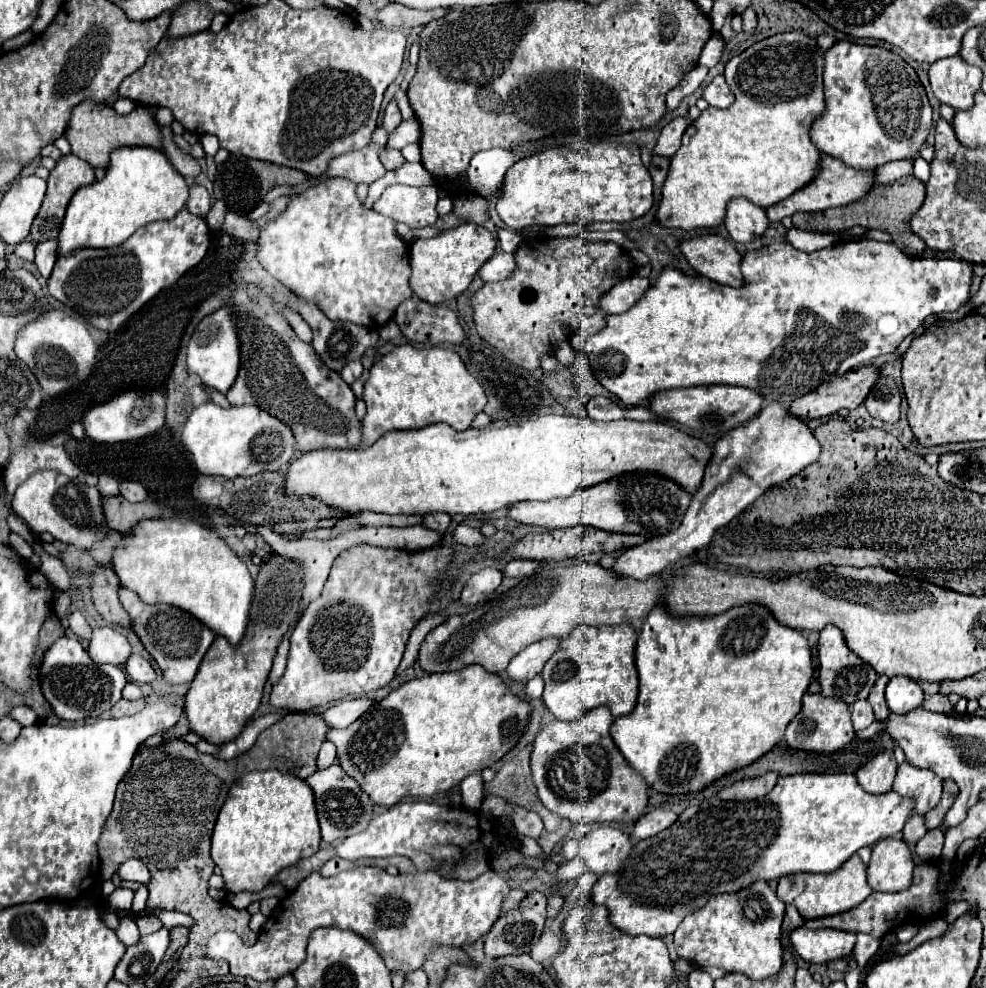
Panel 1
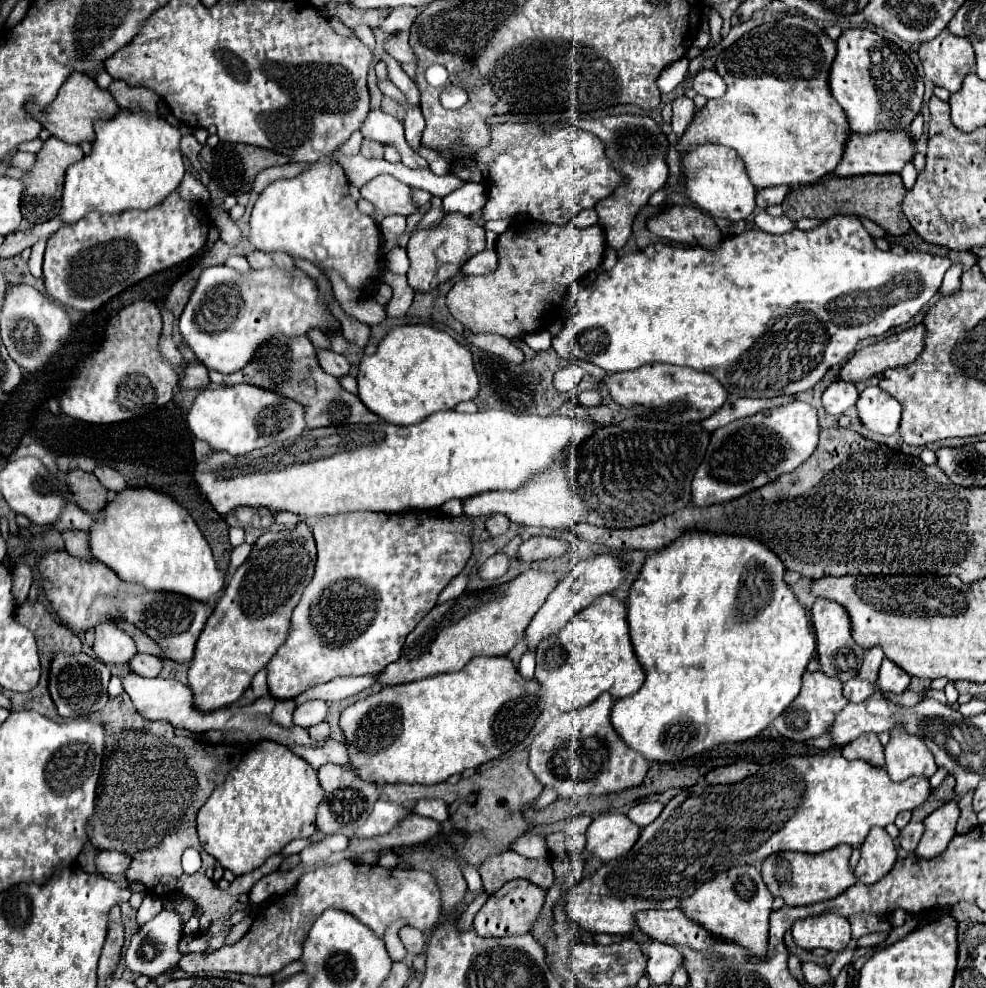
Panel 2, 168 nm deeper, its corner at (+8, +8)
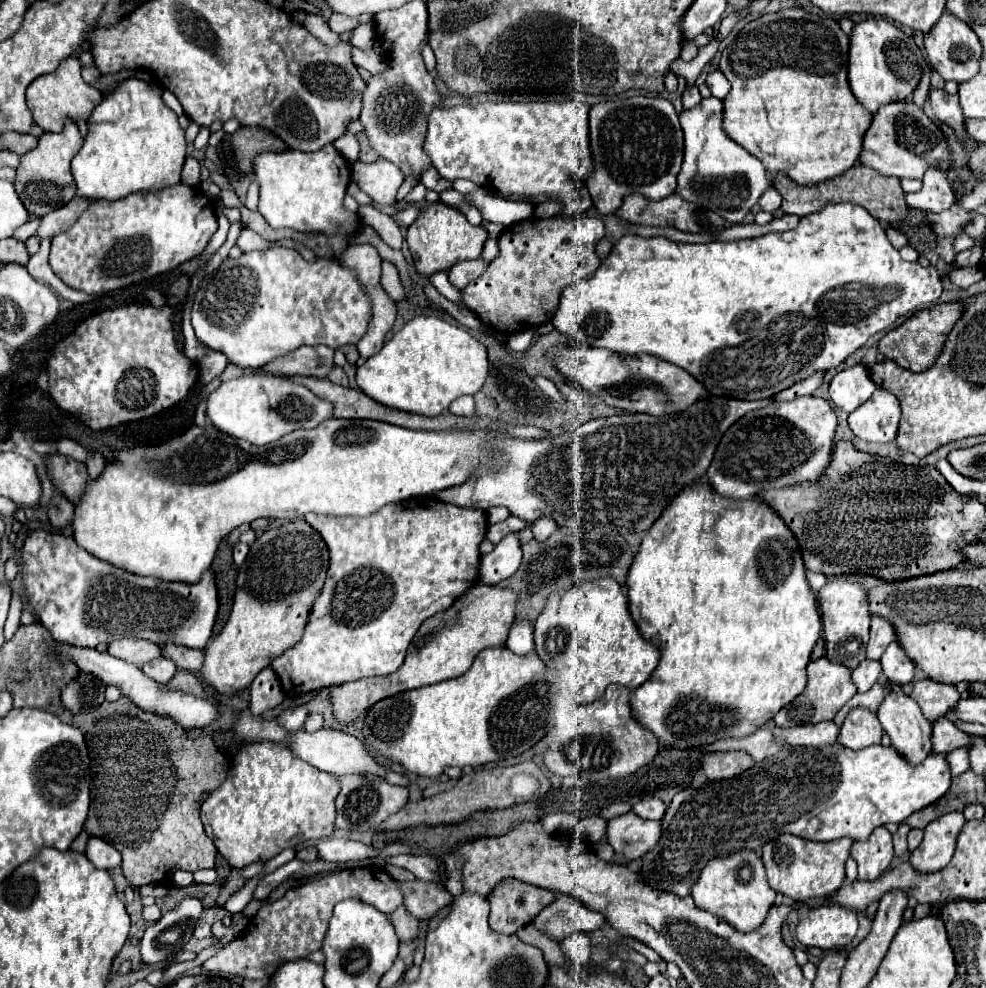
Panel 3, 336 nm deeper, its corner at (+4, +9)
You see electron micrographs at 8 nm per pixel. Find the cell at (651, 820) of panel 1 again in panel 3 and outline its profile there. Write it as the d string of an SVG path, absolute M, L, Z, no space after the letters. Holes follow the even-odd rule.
M646 798L634 806L634 812L646 820L662 820L666 814L666 804L658 798Z

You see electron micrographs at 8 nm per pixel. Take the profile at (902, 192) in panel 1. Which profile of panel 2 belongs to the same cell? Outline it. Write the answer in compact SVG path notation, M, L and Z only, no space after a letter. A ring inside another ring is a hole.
M896 173L886 175L858 175L858 177L846 177L846 179L834 179L824 177L818 181L822 185L806 185L794 189L782 203L784 215L792 221L798 221L804 217L804 209L808 217L816 219L830 219L836 215L854 215L854 217L868 217L870 221L878 223L888 235L900 237L906 235L912 227L902 215L902 199L906 195L906 187L902 183L902 177Z

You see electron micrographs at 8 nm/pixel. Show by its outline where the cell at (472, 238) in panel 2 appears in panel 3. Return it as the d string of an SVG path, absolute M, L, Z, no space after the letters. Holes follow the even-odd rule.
M442 202L420 208L418 218L406 232L406 242L408 242L410 254L414 258L416 270L422 276L430 276L434 272L448 270L450 266L462 262L462 260L476 260L482 254L486 238L488 238L488 232L484 226L472 226L460 210L446 206Z

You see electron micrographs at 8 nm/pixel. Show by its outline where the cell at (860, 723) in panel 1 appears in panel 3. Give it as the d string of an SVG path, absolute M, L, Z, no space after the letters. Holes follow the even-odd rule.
M870 658L862 660L862 664L858 664L858 668L852 670L852 680L854 680L858 692L870 690L878 682L880 672L882 672L882 666L878 660L870 660Z

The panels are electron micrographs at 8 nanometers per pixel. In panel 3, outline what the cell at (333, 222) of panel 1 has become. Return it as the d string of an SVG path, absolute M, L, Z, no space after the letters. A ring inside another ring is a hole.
M332 146L320 148L318 152L298 152L298 150L282 150L282 152L262 152L254 158L254 178L260 186L260 204L258 212L266 218L272 228L292 228L298 232L324 232L326 236L338 234L338 226L342 226L342 234L350 236L358 228L358 214L344 210L342 202L346 196L346 186L350 182L350 162Z

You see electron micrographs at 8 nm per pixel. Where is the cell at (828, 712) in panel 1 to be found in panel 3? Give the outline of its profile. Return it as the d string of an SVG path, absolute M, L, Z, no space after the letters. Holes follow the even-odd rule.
M820 656L808 664L808 684L796 700L792 700L788 706L784 706L776 716L774 722L782 728L802 726L802 724L818 724L824 720L832 720L838 710L856 694L854 682L850 678L850 670L842 664L830 662L826 656Z

